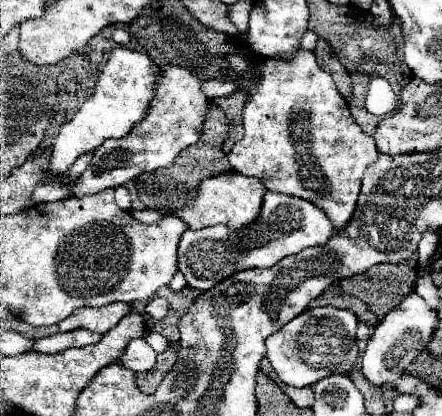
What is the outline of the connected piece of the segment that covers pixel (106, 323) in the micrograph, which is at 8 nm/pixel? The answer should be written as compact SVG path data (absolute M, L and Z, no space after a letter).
M112 302L104 308L80 308L80 310L72 312L68 318L64 318L64 322L60 322L58 326L60 326L60 332L70 332L76 328L88 328L94 332L108 332L130 310L132 310L130 304L124 304L124 302Z

